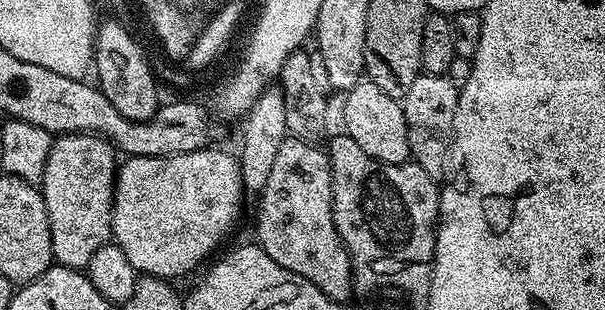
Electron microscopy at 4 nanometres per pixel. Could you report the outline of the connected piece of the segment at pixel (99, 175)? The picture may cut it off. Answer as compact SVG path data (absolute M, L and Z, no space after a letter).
M63 133L52 142L41 180L53 259L60 267L86 268L93 253L112 242L117 151L94 133Z

